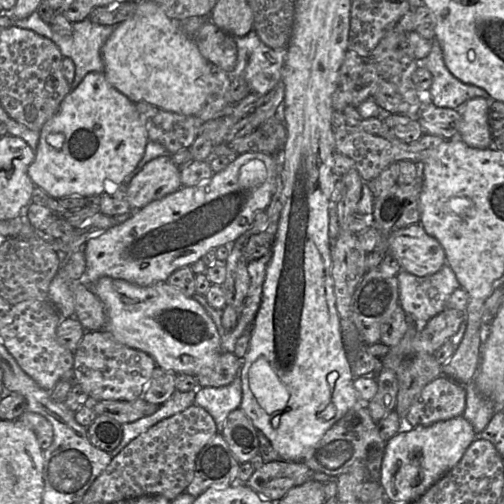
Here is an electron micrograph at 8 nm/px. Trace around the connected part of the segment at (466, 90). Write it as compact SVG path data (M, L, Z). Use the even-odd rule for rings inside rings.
M436 39L432 40L429 54L418 60L418 66L426 68L432 74L432 84L425 98L437 107L456 109L475 97L494 100L484 89L461 82L447 69Z

